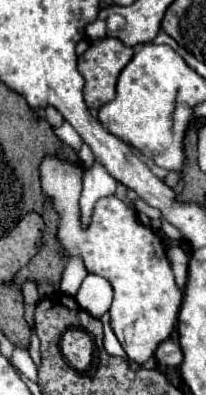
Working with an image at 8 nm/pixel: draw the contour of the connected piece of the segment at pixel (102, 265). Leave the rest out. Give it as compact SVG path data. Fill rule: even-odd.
M46 157L42 161L42 165L40 165L42 191L46 191L46 197L52 199L54 209L60 215L58 239L60 239L60 245L64 247L64 253L68 257L80 255L84 259L84 263L86 263L88 273L100 275L100 277L110 281L110 285L114 289L114 303L110 307L114 333L116 333L118 341L122 343L122 347L124 347L126 355L130 357L130 361L142 365L150 357L154 357L154 351L156 351L158 343L166 341L170 337L170 333L172 333L172 329L176 325L176 319L178 319L178 311L180 311L180 303L182 303L182 291L178 289L178 285L174 281L174 273L172 273L170 261L166 259L166 251L164 251L164 243L162 243L160 235L156 235L152 229L140 225L138 219L136 219L136 211L130 209L128 205L124 205L114 195L104 197L104 199L100 199L96 203L88 229L84 229L80 225L78 199L80 199L80 191L82 191L82 173L84 171L78 165L58 163L58 159Z

